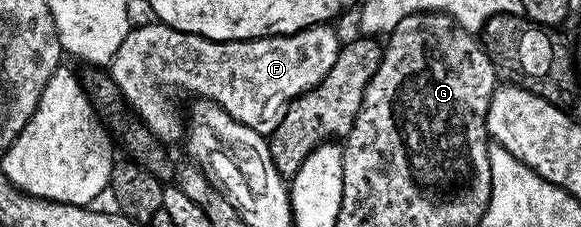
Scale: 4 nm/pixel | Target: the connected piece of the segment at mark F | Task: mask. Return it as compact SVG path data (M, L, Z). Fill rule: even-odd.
M150 21L136 26L121 41L121 49L111 58L109 74L111 80L119 86L119 94L132 107L130 110L156 136L163 137L167 131L167 119L159 115L163 107L163 99L159 96L159 83L167 87L180 87L183 91L192 91L192 96L209 99L229 117L241 121L241 125L249 125L259 135L269 137L277 125L281 125L283 110L301 93L316 87L333 69L333 61L337 61L337 53L341 46L341 38L334 31L331 23L318 23L316 27L306 27L292 35L268 35L266 39L238 39L222 43L206 39L193 33L185 33L173 29L158 21Z

